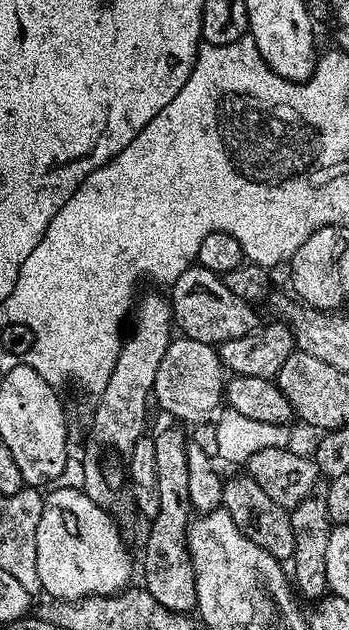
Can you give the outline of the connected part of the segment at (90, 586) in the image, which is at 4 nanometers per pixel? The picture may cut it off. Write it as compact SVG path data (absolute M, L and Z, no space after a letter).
M63 488L61 491L48 491L44 500L43 516L39 516L39 532L35 536L42 591L46 595L49 593L48 597L53 600L77 602L80 598L120 594L126 589L130 585L129 573L133 566L129 563L129 550L117 535L117 526L108 514L110 511L89 499L83 490Z

